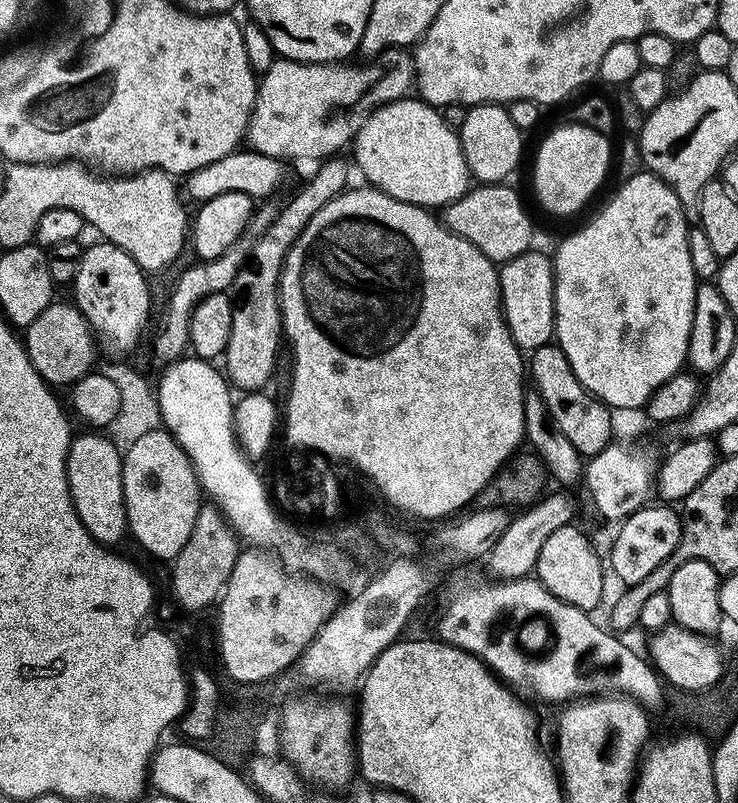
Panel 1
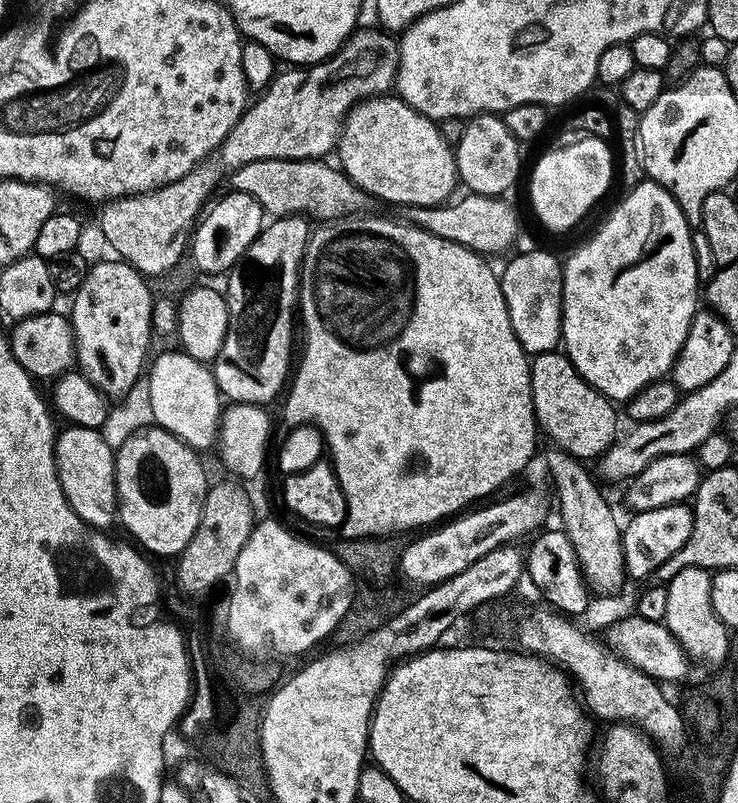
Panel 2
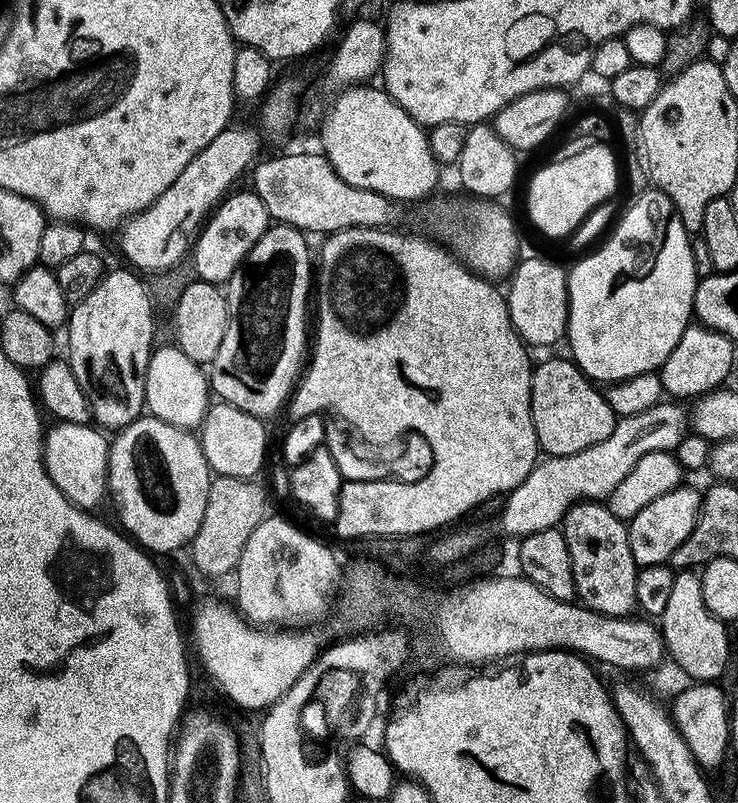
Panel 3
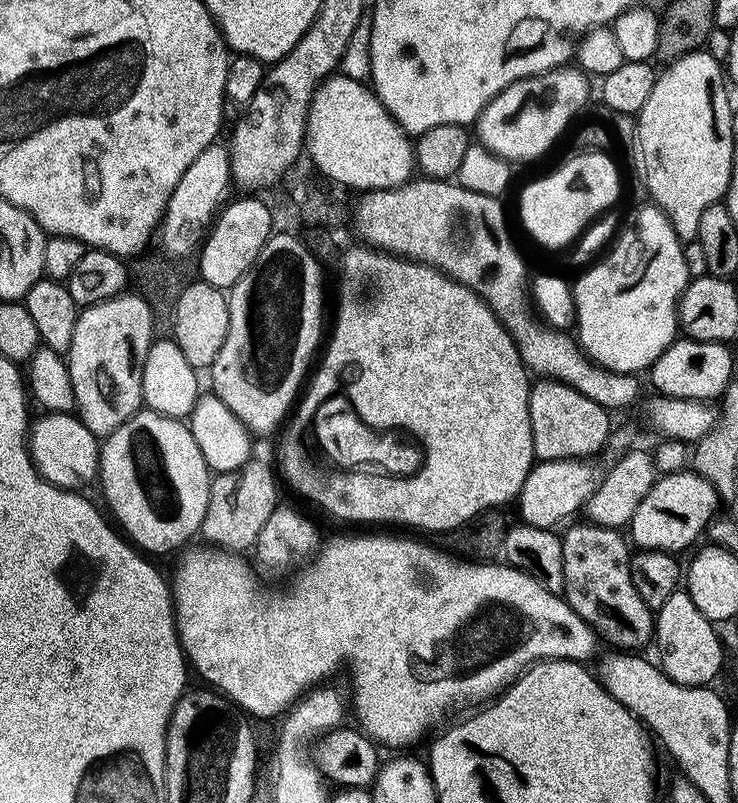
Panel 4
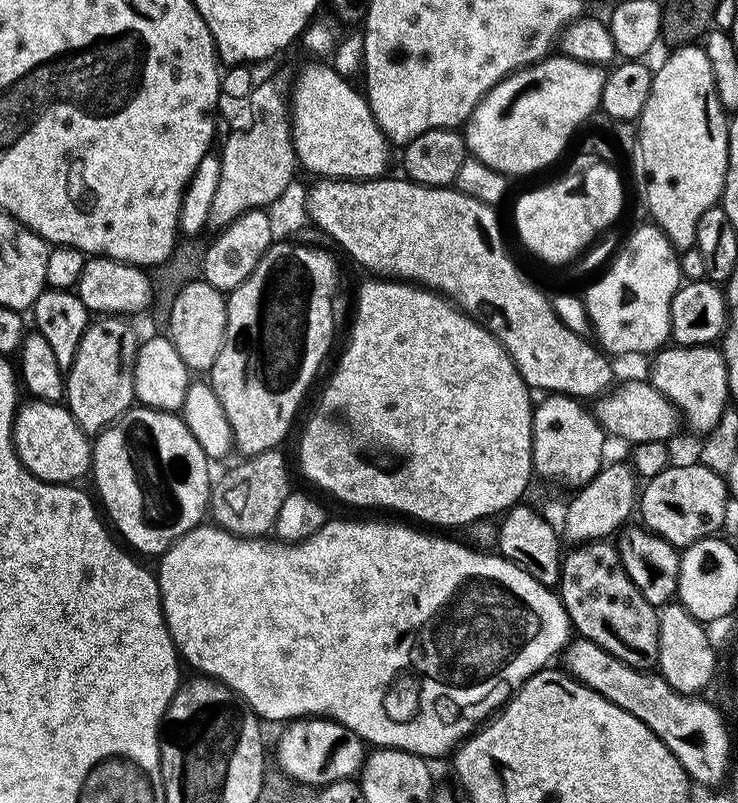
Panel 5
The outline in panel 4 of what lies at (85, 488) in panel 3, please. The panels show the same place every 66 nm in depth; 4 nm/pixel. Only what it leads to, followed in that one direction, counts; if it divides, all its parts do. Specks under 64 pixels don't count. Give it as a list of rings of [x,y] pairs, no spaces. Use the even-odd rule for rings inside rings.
[[[49,412],[40,414],[40,417],[33,419],[28,433],[28,451],[32,453],[32,462],[36,465],[37,472],[44,479],[49,480],[54,486],[69,490],[84,490],[88,483],[97,479],[100,470],[100,449],[101,441],[96,441],[97,433],[84,425],[83,419],[66,412]]]

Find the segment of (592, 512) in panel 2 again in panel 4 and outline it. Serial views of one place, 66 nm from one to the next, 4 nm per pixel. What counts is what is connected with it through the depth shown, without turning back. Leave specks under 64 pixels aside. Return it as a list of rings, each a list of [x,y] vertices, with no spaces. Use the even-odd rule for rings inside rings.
[[[591,522],[584,524],[569,523],[568,529],[560,536],[562,546],[562,574],[564,575],[563,598],[568,605],[581,618],[591,626],[597,637],[606,639],[620,650],[644,650],[644,647],[651,645],[654,640],[654,612],[649,608],[638,594],[638,590],[632,581],[632,556],[628,548],[630,544],[624,540],[619,531],[614,528],[607,528]]]

